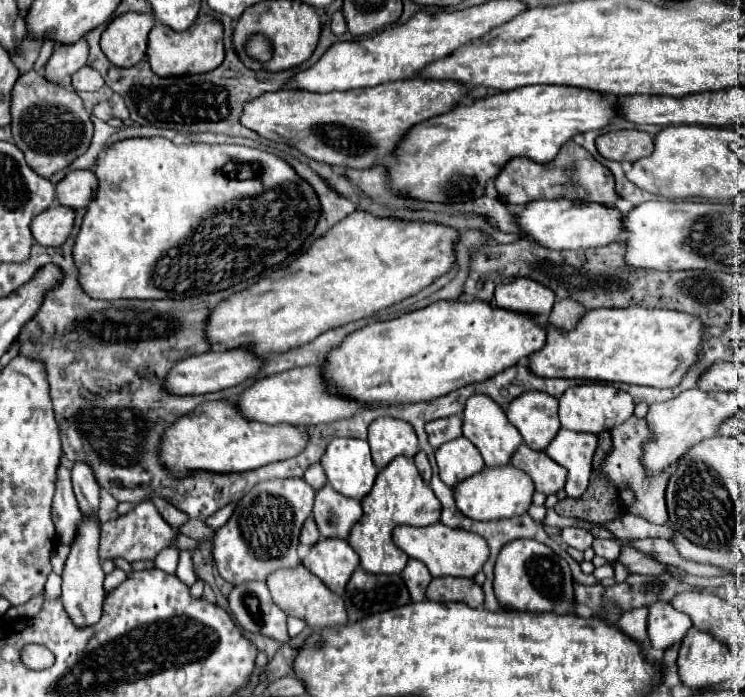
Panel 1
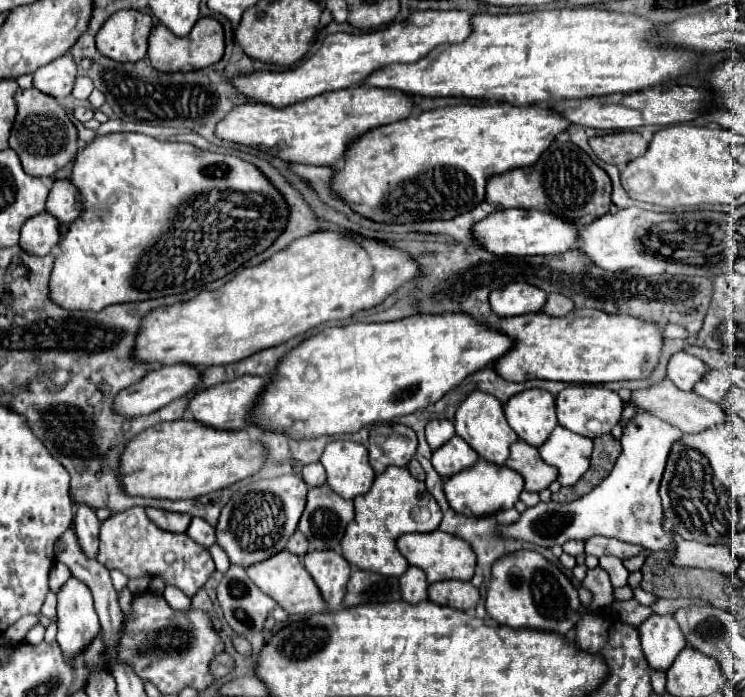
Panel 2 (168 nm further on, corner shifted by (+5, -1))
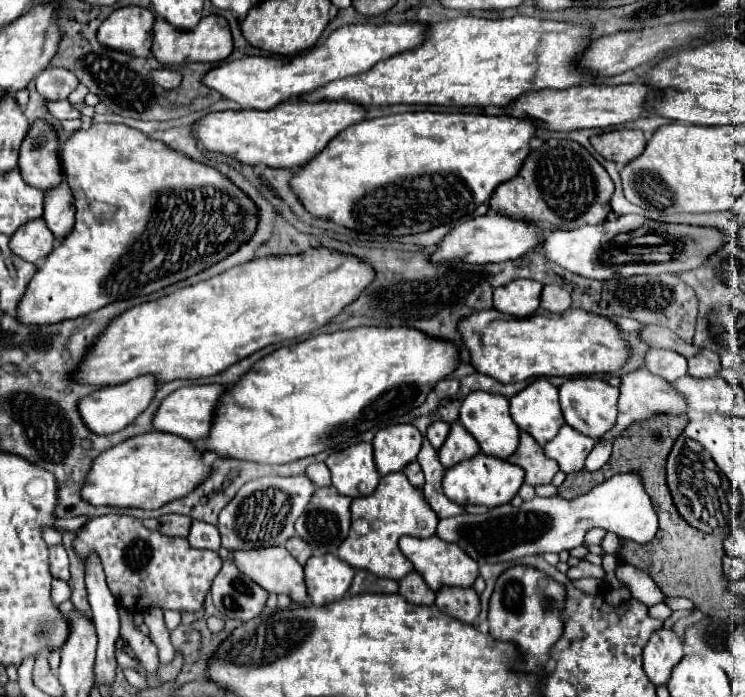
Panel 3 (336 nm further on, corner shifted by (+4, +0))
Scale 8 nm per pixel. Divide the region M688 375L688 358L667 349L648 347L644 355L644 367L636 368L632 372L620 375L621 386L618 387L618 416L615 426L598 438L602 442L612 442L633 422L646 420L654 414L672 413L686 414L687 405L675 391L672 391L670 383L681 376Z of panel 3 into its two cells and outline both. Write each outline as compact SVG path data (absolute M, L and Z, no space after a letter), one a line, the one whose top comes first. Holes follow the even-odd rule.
M648 347L644 355L644 368L651 375L659 376L670 383L688 375L688 358L667 349Z
M636 368L632 372L626 372L620 375L621 386L618 387L620 394L618 396L618 416L615 426L598 438L602 442L612 442L622 432L626 430L633 422L646 420L654 414L672 413L672 414L686 414L687 405L675 391L672 391L670 382L647 371L647 368Z

